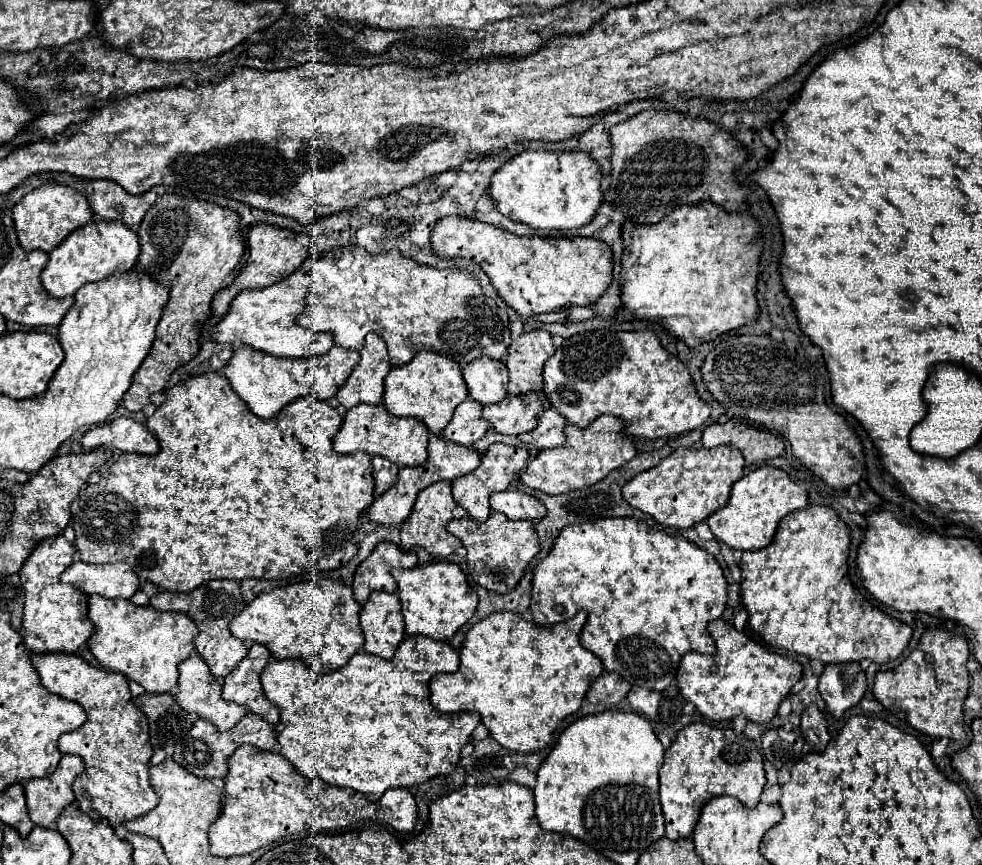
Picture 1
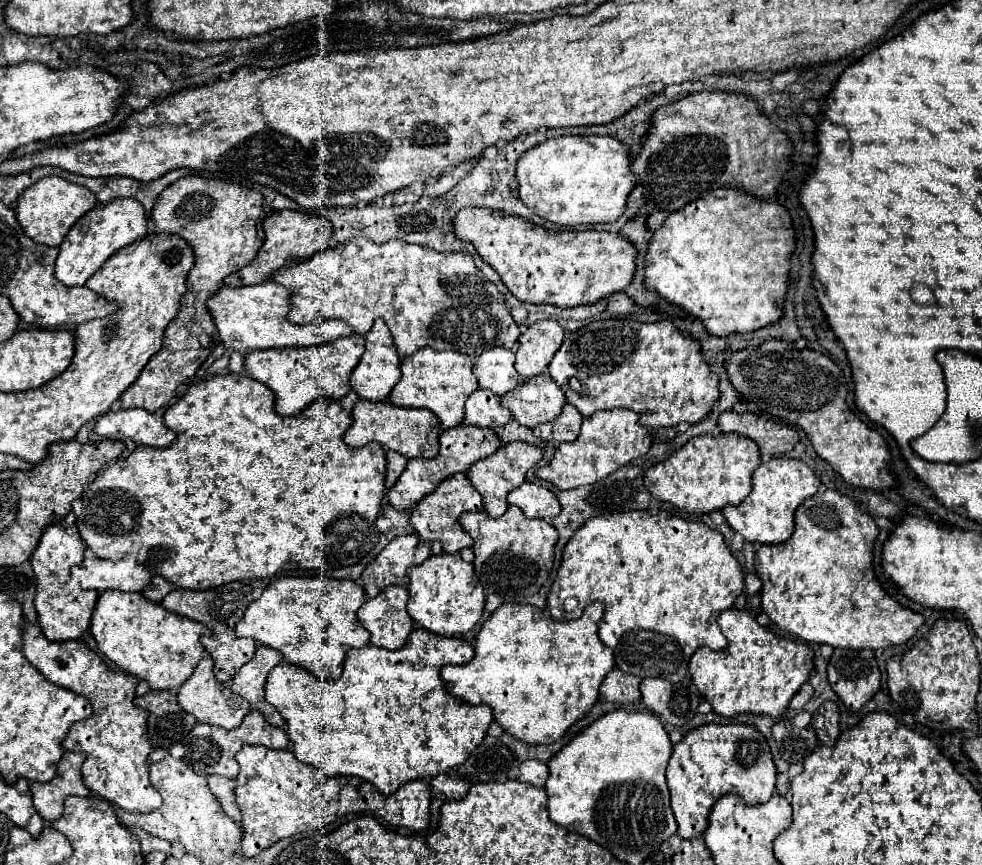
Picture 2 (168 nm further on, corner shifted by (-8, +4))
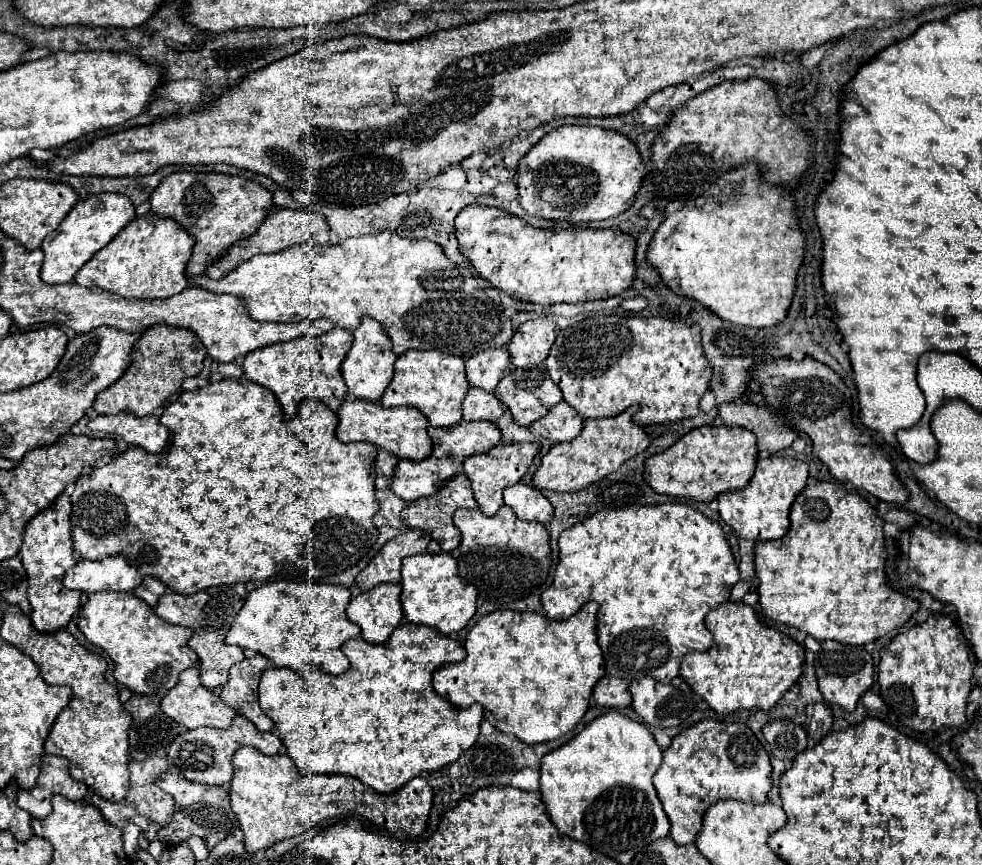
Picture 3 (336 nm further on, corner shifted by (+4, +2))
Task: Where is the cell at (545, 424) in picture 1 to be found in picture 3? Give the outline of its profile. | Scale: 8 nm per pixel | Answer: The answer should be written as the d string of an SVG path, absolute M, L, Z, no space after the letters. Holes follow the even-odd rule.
M559 402L547 416L543 416L543 420L537 420L529 428L537 436L549 438L553 442L569 442L581 434L583 418L567 402Z

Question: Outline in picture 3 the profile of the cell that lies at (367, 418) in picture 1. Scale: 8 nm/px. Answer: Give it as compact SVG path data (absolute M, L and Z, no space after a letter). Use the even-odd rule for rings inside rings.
M345 400L337 410L339 426L337 440L341 442L371 442L381 450L387 450L399 458L425 460L431 454L431 438L427 434L427 418L417 408L399 406L385 408L381 402L369 400Z

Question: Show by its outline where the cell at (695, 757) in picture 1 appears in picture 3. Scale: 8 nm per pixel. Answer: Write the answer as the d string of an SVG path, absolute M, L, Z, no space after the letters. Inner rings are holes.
M701 720L677 734L663 752L663 762L653 776L657 796L671 822L671 838L675 844L693 844L701 830L705 810L717 800L731 798L741 802L765 804L773 786L771 762L747 724Z

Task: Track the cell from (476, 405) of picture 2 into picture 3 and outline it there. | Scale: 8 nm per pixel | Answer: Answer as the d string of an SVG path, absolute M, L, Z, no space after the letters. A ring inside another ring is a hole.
M469 388L463 400L463 420L489 420L495 422L505 412L503 404L493 392Z

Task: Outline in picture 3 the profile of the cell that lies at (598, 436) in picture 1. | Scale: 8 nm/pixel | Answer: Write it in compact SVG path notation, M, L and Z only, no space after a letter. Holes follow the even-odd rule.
M629 410L611 418L589 418L583 422L583 432L575 440L559 442L543 456L541 466L533 476L533 484L541 490L547 488L557 492L583 490L593 482L599 482L601 478L613 474L625 460L643 452L649 444L649 436L639 424L633 422L633 414Z

